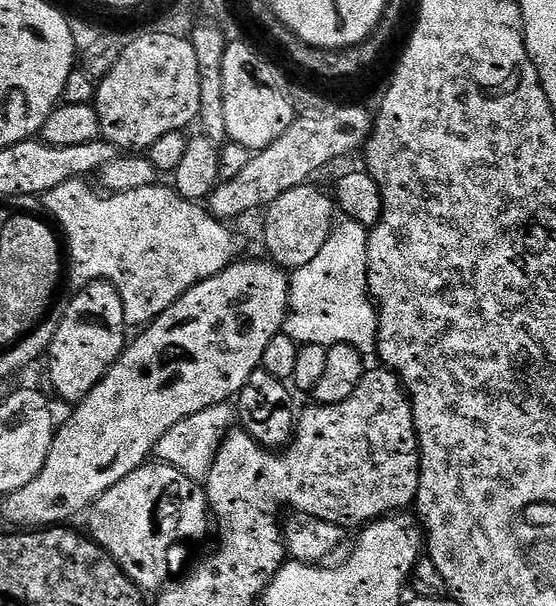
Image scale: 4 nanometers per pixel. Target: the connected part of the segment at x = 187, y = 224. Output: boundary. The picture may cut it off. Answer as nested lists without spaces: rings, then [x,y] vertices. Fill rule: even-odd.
[[[71,181],[60,185],[56,190],[49,191],[44,197],[44,206],[51,216],[56,217],[56,223],[59,228],[62,227],[66,230],[66,239],[64,235],[64,243],[70,246],[70,255],[68,259],[68,279],[75,283],[75,288],[81,289],[86,284],[91,283],[93,279],[106,279],[108,282],[117,289],[122,298],[122,304],[124,305],[124,317],[127,324],[131,328],[138,327],[137,329],[145,328],[147,325],[153,323],[156,317],[160,317],[160,313],[164,313],[175,303],[179,297],[188,289],[192,289],[200,281],[208,281],[208,277],[216,277],[216,273],[220,273],[223,269],[230,266],[243,254],[242,250],[245,249],[246,243],[242,239],[237,239],[232,232],[229,231],[227,224],[223,220],[215,219],[210,214],[209,210],[201,202],[193,199],[184,199],[173,186],[155,185],[153,187],[145,187],[144,189],[132,189],[128,192],[115,191],[110,194],[99,194],[97,190],[93,191],[90,187],[85,187],[85,182]]]

